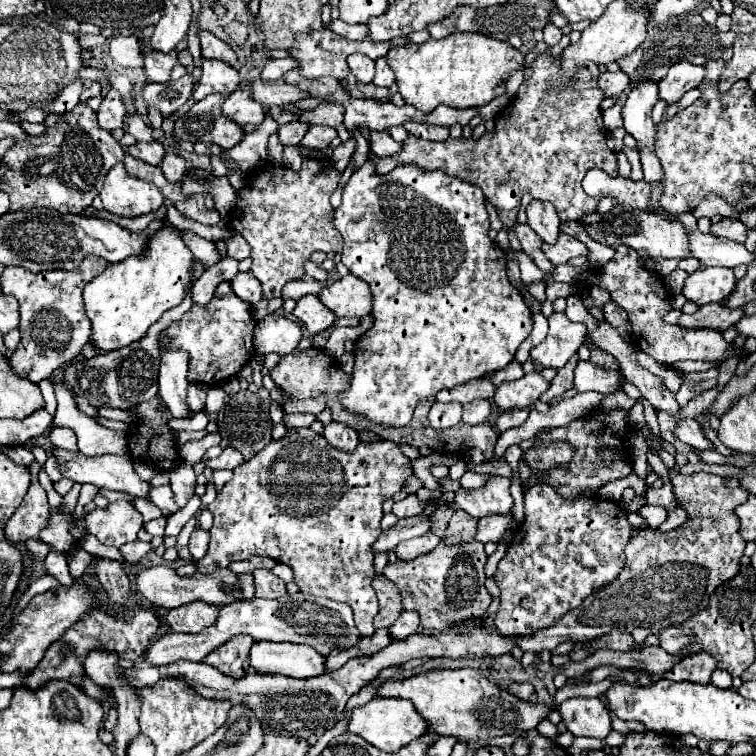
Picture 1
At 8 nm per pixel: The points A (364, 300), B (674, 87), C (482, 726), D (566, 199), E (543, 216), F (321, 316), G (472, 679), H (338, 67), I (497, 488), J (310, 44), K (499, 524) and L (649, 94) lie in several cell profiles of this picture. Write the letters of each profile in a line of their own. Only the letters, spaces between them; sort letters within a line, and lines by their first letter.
A
B
C G
D
E
F
H J
I
K
L

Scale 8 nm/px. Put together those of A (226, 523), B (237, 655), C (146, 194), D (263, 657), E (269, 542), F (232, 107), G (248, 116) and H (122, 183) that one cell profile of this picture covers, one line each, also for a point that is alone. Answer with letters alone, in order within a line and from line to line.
A E
B
C H
D
F G

